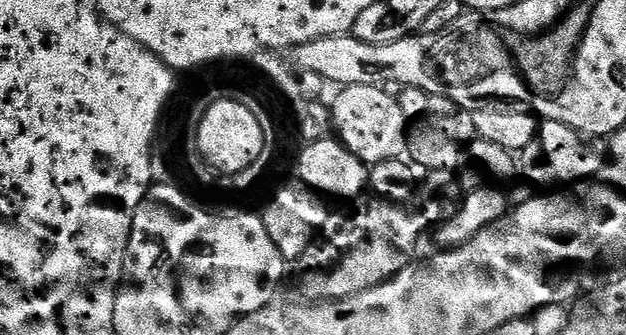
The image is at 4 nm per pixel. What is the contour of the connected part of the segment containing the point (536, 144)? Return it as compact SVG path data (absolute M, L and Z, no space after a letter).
M544 122L539 128L539 136L521 152L521 171L524 171L539 189L555 189L558 183L574 185L580 181L598 176L609 155L609 143L603 137L588 137L574 131L564 123Z

